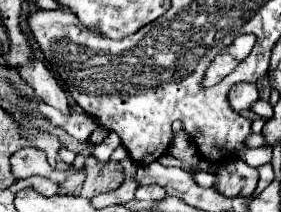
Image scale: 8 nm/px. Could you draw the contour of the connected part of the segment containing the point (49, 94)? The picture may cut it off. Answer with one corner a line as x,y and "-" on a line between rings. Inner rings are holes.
34,57
34,63
30,67
20,67
18,71
20,71
22,79
28,81
34,87
36,95
44,103
56,107
64,115
70,115
70,105
68,105
68,99
66,99
64,89
60,87
58,79
50,73
50,69
40,59

